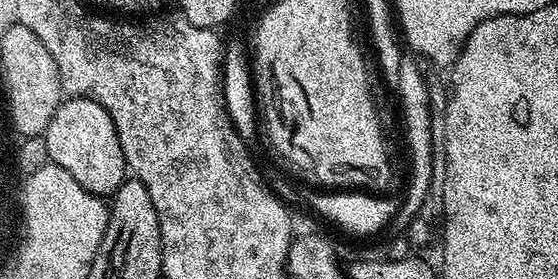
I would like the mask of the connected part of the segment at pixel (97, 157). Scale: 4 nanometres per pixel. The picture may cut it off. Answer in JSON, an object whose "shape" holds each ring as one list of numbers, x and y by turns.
{"shape":[[66,98,55,109,51,125,43,136,47,145,49,162,67,169,83,189,92,195,112,196,127,178,127,168,119,137,107,109,90,99]]}

